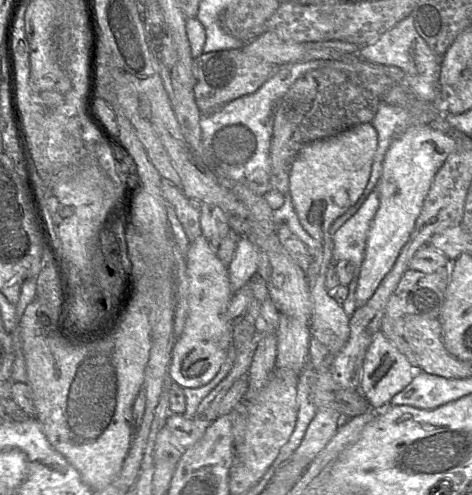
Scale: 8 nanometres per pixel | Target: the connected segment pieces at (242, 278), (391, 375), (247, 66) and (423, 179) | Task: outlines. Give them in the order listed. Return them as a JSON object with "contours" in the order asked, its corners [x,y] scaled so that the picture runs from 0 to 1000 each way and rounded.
{"contours":[[[[504,481],[498,511],[483,537],[494,590],[506,588],[544,547],[544,503],[523,481]]],[[[799,669],[782,697],[767,745],[761,786],[790,828],[809,828],[824,820],[828,804],[856,786],[875,766],[877,741],[862,721],[816,679]]],[[[513,99],[428,107],[409,123],[411,194],[426,228],[447,230],[477,210],[547,182],[593,131],[521,111]]],[[[898,253],[864,259],[828,289],[799,368],[803,416],[780,469],[771,521],[758,549],[752,588],[756,622],[773,616],[831,541],[875,467],[926,345],[964,295],[960,275]]]]}

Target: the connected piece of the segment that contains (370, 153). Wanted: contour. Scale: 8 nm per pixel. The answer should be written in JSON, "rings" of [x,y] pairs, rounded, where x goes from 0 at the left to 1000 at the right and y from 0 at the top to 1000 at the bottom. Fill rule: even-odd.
{"rings":[[[771,248],[653,289],[625,317],[612,354],[617,406],[638,457],[674,493],[701,453],[767,394],[797,297],[797,267],[784,248]]]}

